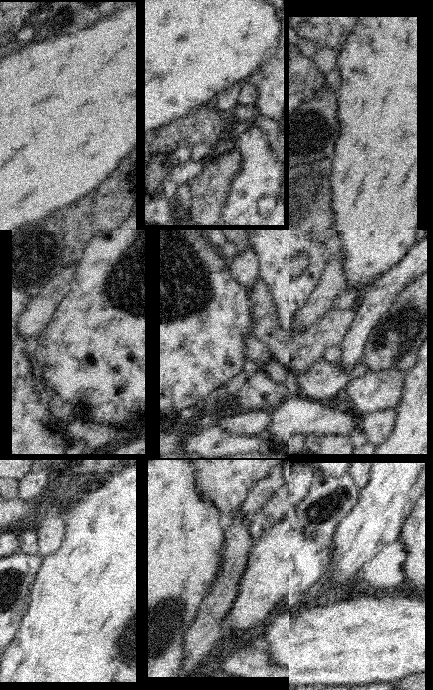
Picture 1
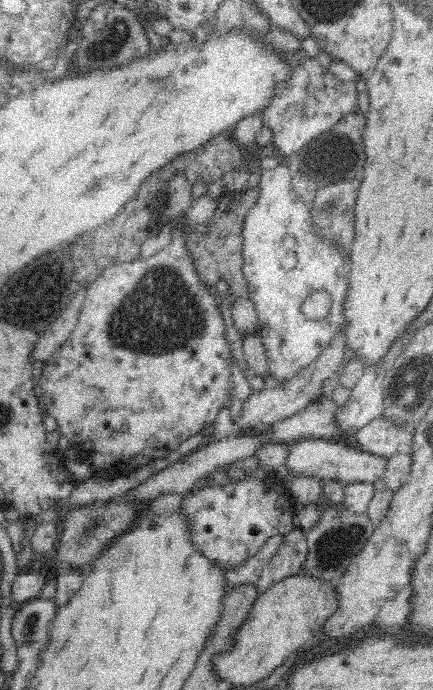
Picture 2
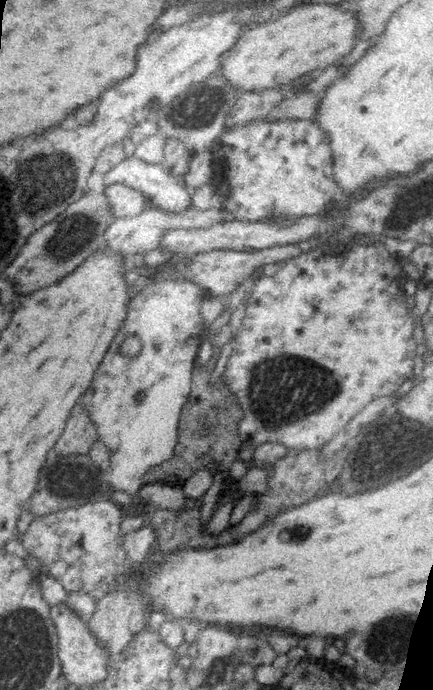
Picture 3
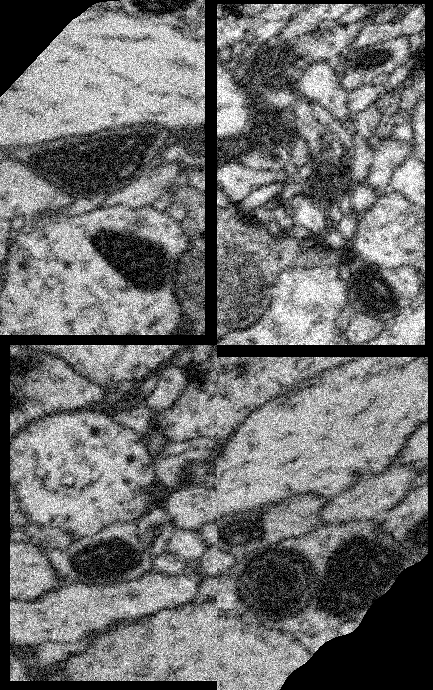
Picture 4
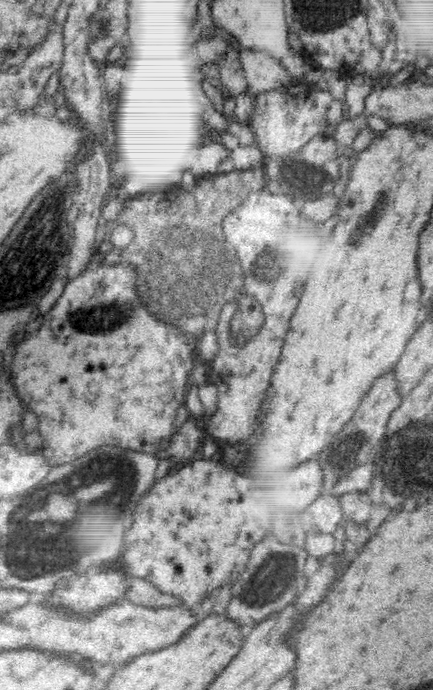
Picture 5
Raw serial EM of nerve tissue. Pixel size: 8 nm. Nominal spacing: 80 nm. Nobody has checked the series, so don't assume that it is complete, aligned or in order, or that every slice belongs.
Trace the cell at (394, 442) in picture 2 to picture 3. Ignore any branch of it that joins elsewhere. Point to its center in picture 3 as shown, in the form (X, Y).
(127, 201)

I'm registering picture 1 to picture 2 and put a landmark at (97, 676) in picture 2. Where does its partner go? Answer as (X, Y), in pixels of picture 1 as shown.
(76, 634)

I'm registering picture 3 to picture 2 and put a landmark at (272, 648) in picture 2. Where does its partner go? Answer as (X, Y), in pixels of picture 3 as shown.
(282, 35)

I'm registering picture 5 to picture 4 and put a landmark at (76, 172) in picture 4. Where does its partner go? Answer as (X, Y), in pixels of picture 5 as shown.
(16, 289)

